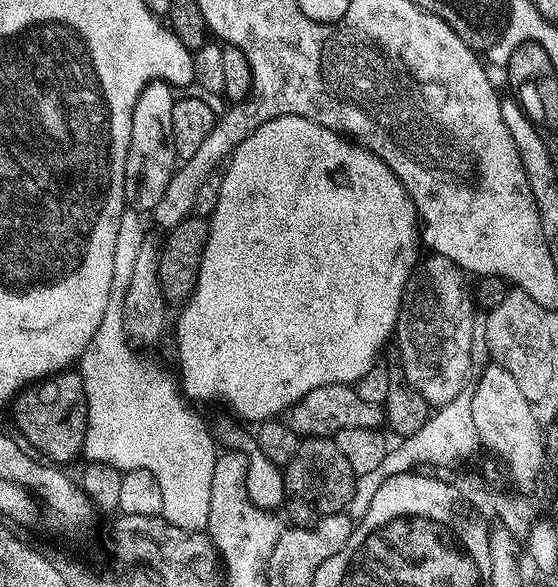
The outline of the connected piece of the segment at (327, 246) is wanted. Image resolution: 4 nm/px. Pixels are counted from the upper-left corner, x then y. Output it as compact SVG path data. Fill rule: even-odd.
M286 115L265 121L252 135L245 137L225 164L219 181L215 210L209 216L207 243L199 262L199 280L195 292L182 304L179 324L175 327L175 343L179 346L181 390L188 400L221 395L243 419L262 421L282 416L305 393L326 383L355 384L371 367L376 366L379 350L394 336L399 306L407 278L420 262L421 220L401 181L373 152L342 136L325 125L317 125L305 117Z

